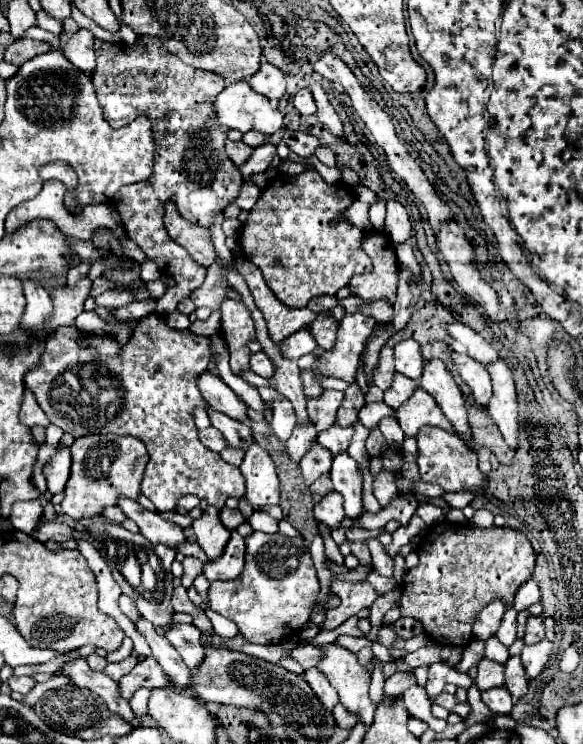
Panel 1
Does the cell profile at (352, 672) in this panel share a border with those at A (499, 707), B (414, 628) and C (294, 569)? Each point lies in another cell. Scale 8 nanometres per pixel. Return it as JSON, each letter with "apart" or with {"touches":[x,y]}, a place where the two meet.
{"A":"apart","B":"apart","C":"apart"}

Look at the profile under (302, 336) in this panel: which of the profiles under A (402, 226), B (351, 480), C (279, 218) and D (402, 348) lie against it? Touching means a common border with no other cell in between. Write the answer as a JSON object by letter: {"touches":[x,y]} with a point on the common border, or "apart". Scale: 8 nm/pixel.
{"A":"apart","B":"apart","C":"apart","D":"apart"}

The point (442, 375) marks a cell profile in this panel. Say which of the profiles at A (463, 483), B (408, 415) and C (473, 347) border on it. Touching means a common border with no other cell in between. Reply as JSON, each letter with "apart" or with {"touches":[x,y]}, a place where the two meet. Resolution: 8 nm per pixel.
{"A":{"touches":[459,437]},"B":{"touches":[439,408]},"C":"apart"}

